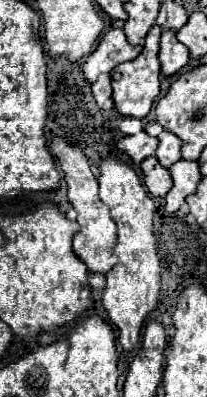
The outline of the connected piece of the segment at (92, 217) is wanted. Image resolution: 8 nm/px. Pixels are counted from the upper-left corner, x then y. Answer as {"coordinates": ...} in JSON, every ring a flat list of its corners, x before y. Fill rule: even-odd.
{"coordinates":[[54,136,50,140,50,152,58,160,58,164,64,172,66,186,68,186,68,200,72,202,74,210,78,212,76,220,80,224,80,232,74,236,74,252,84,264,88,264,88,270,106,274,116,264,116,256,112,254,112,248,116,244,116,224,110,218,110,212,108,212,106,204,98,196,98,182,96,182,96,176,90,170,88,158,78,146,70,144,62,136]]}

